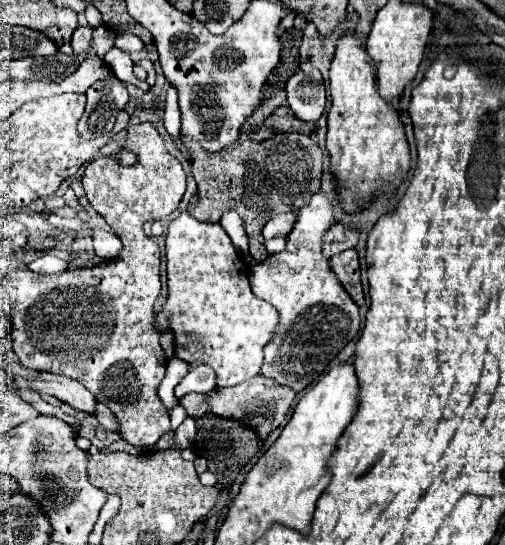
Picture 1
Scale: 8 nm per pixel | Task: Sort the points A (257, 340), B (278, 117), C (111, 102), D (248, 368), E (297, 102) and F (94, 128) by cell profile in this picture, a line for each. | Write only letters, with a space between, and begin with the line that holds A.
A D
B
C F
E

